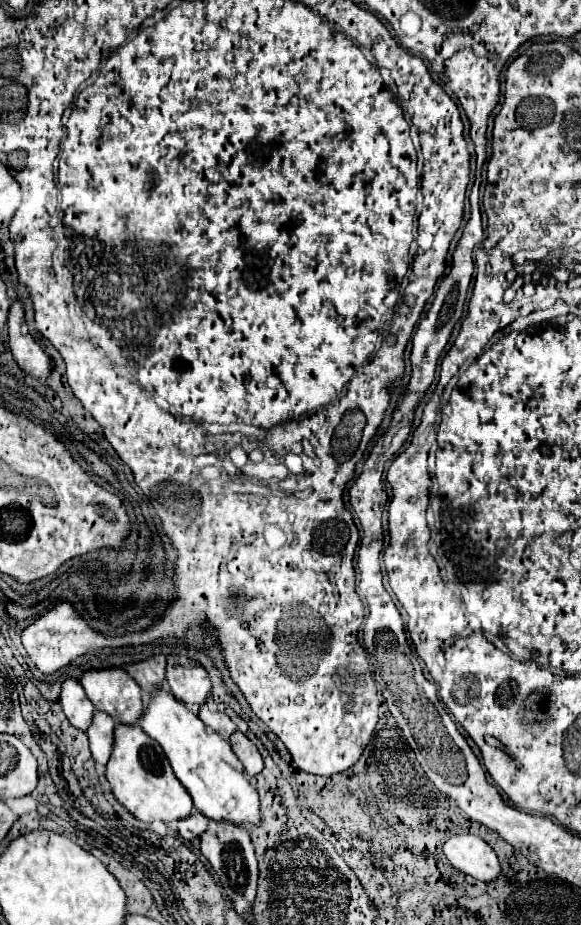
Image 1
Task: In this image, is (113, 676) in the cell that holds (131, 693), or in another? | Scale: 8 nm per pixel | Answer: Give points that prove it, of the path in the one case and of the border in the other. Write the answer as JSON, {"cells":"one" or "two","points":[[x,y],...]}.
{"cells":"one","points":[[124,683]]}

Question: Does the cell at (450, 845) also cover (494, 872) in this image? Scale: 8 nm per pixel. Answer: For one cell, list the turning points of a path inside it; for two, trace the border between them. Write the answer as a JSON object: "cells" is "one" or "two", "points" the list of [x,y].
{"cells":"one","points":[[492,872]]}

